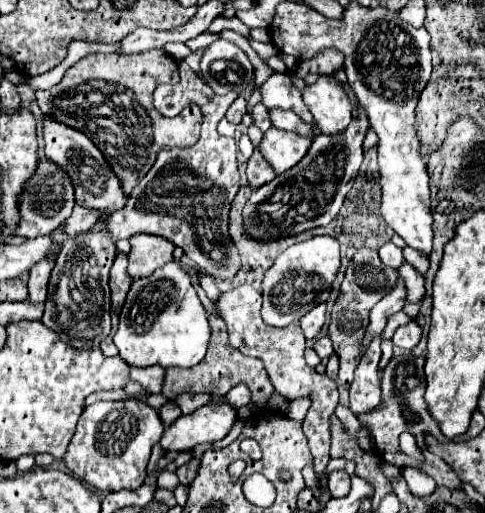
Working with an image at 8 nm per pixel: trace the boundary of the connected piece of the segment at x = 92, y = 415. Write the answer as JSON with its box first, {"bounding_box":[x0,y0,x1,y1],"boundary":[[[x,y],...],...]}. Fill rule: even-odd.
{"bounding_box":[63,398,165,490],"boundary":[[[129,398],[119,402],[95,402],[81,412],[63,462],[79,480],[97,490],[137,490],[147,476],[151,448],[159,442],[163,430],[165,426],[157,410],[143,400]]]}

